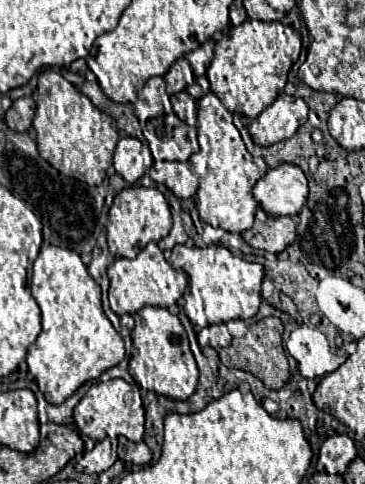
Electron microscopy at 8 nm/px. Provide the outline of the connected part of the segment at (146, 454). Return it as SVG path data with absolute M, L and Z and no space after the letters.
M127 442L121 450L121 460L131 464L147 464L151 460L151 450L145 442Z

